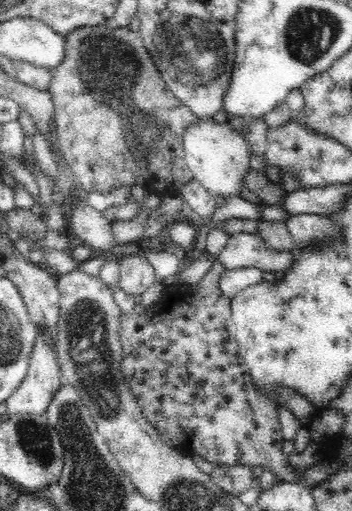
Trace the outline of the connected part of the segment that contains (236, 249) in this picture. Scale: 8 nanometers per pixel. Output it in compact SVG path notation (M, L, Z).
M257 233L231 235L227 245L215 257L227 270L238 270L246 274L253 271L287 271L293 265L291 252L272 249Z

